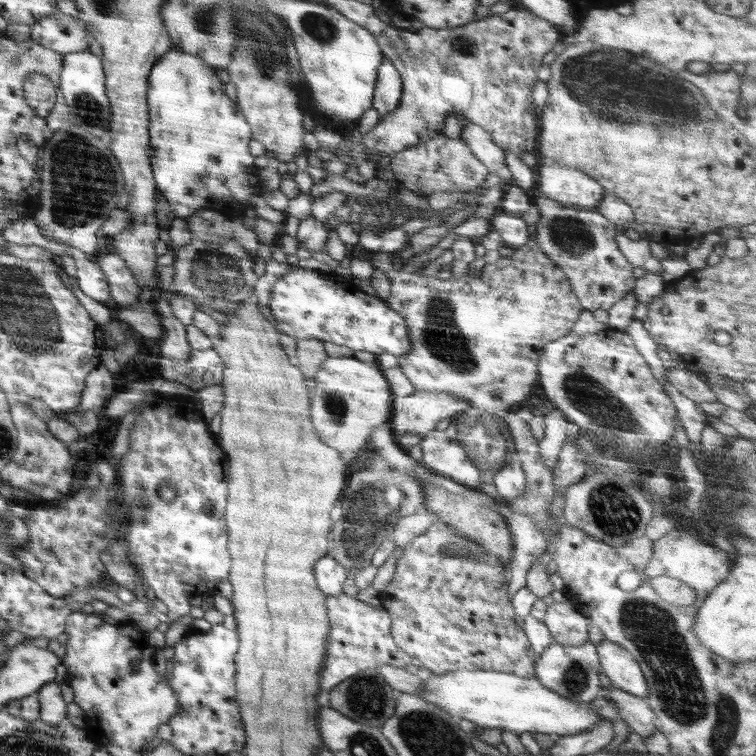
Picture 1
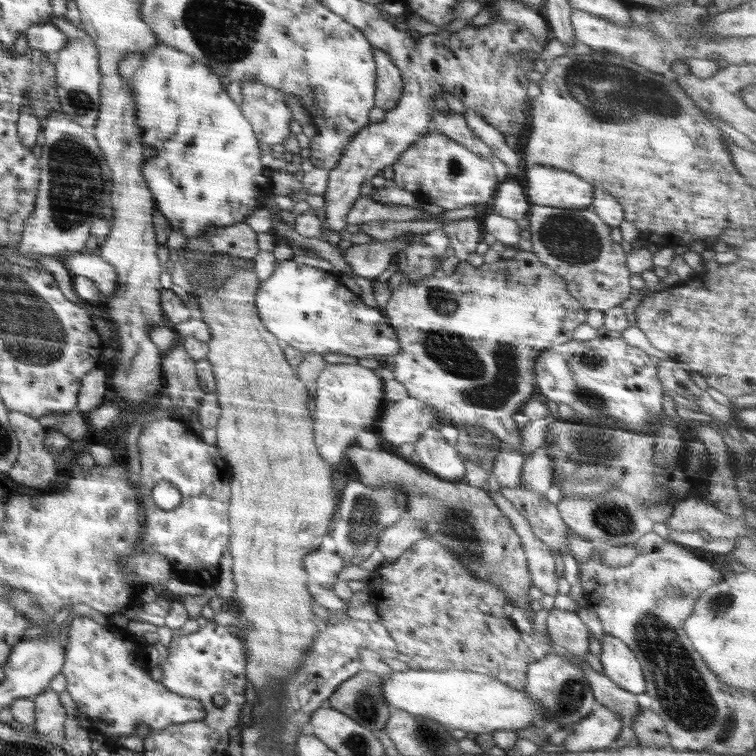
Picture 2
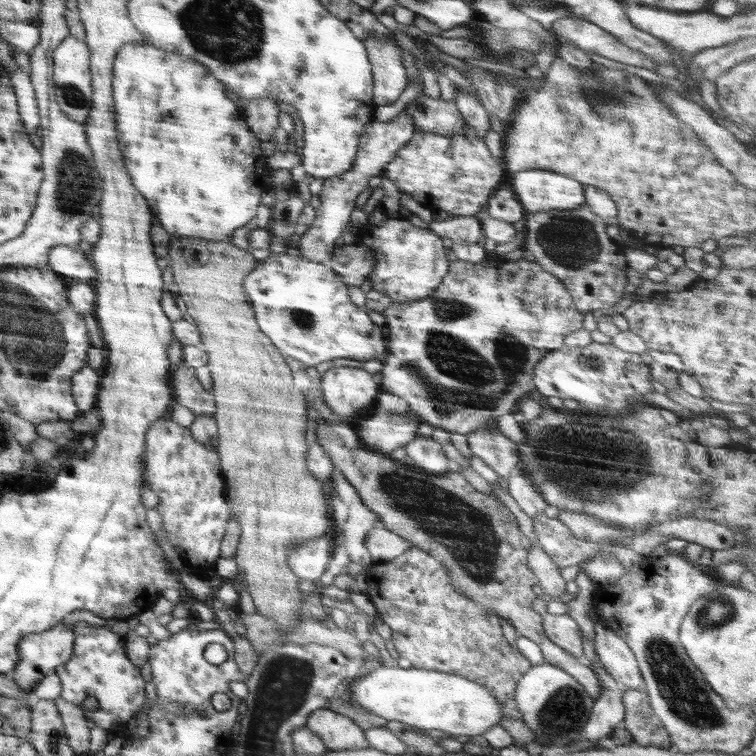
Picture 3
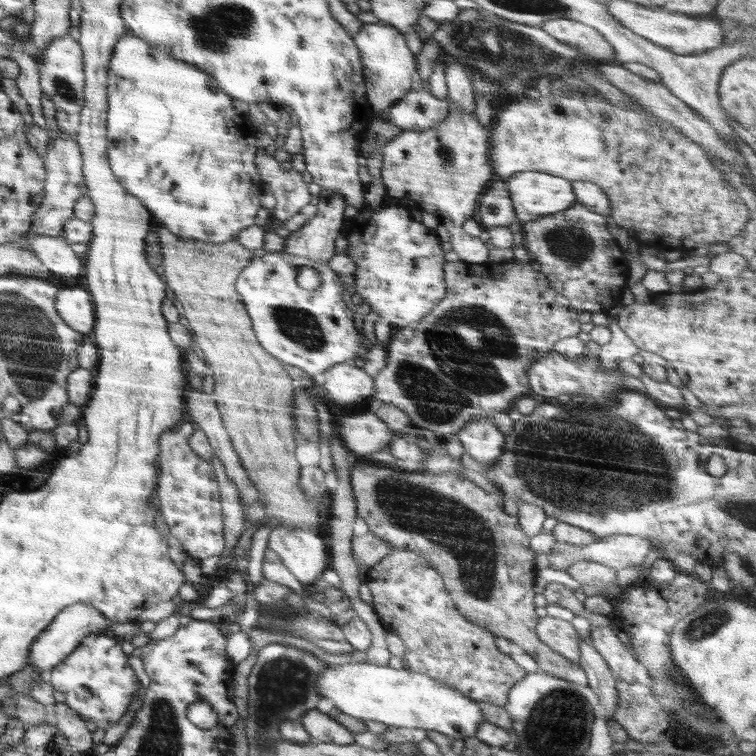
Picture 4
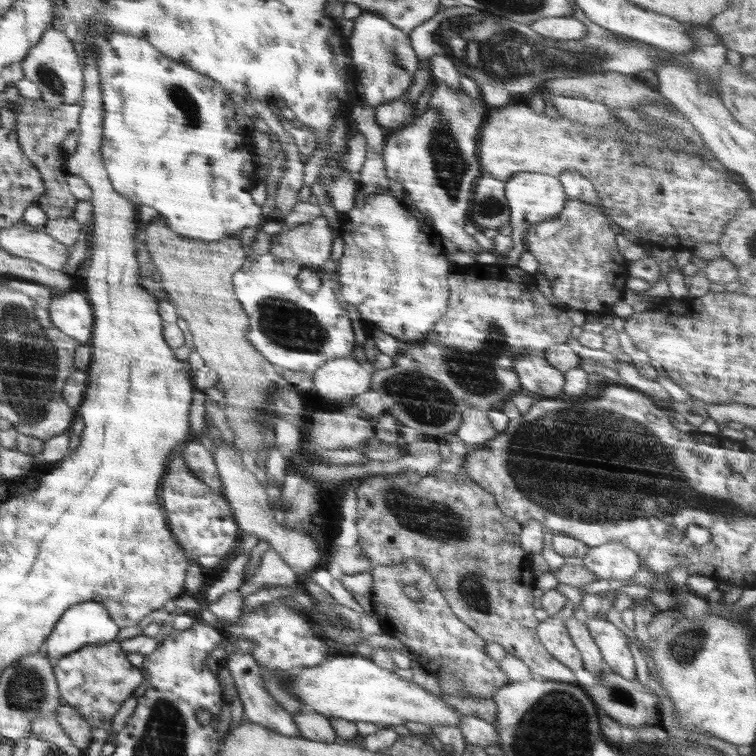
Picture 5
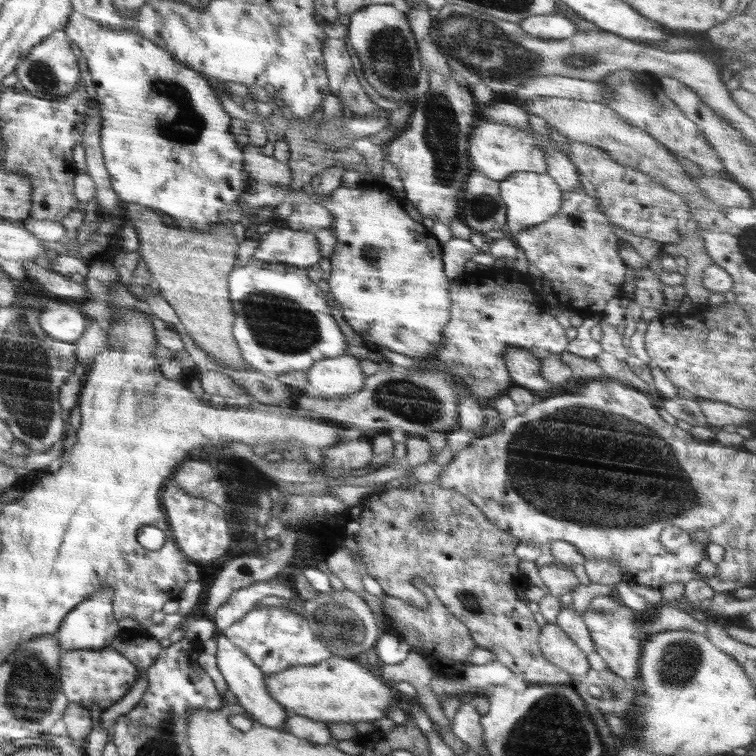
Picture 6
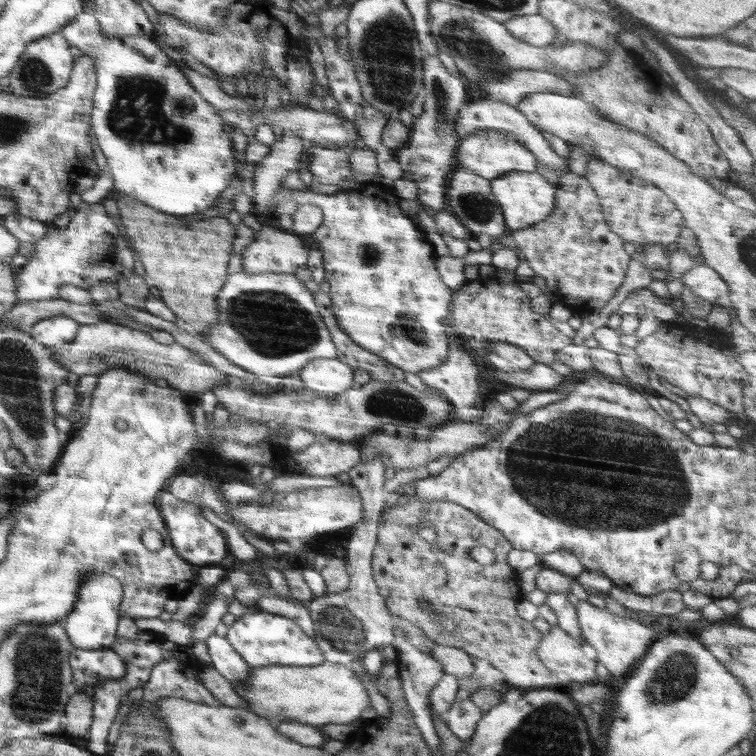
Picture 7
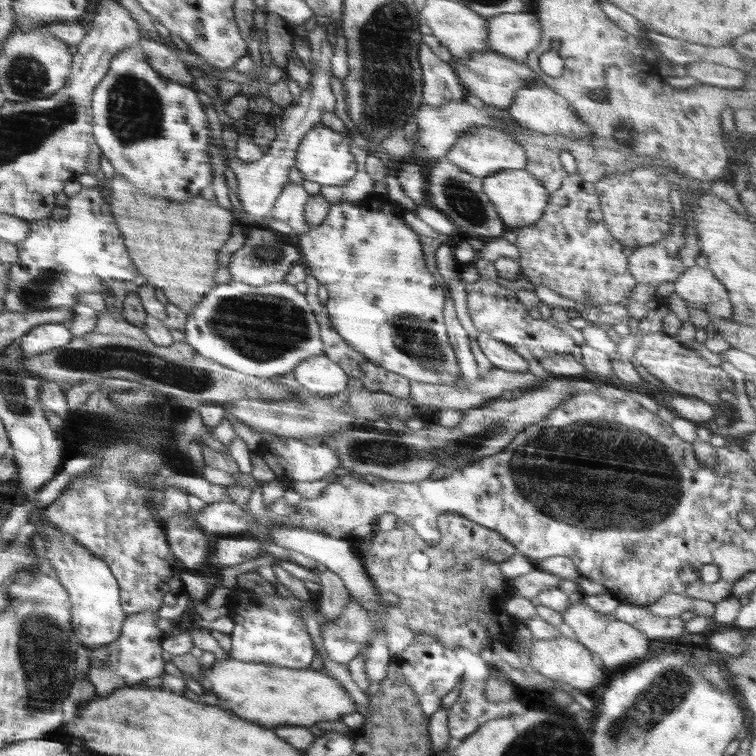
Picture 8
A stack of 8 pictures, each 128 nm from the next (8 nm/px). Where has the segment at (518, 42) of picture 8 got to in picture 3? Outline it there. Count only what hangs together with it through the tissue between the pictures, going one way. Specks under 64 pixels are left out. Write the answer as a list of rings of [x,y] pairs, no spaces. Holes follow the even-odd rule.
[[[563,18],[557,21],[550,31],[558,39],[576,44],[587,54],[596,53],[607,59],[650,71],[654,71],[657,67],[657,62],[653,58],[625,46],[616,36],[589,22],[588,19]]]

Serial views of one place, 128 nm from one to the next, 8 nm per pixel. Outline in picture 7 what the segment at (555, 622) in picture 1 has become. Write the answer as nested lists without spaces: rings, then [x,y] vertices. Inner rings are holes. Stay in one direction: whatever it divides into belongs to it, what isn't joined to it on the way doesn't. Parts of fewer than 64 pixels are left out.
[[[557,624],[548,634],[543,635],[538,644],[537,656],[546,668],[564,676],[564,680],[586,684],[597,678],[597,660],[585,656],[581,643],[571,638]]]

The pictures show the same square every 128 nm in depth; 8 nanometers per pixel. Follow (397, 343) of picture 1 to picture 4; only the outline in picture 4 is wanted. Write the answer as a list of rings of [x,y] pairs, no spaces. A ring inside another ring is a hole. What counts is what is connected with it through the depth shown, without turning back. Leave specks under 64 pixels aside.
[[[283,251],[267,252],[250,260],[250,264],[238,274],[235,287],[264,349],[278,360],[302,368],[309,375],[324,372],[338,363],[364,359],[372,347],[354,325],[353,313],[345,307],[346,287],[327,263]],[[306,266],[320,274],[320,286],[316,290],[304,290],[296,284],[298,270]]]

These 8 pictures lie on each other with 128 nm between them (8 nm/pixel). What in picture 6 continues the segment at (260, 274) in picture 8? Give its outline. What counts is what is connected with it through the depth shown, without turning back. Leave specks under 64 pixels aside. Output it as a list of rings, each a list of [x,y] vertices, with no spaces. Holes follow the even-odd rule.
[[[276,227],[261,236],[252,258],[268,265],[309,267],[317,265],[322,255],[312,231]]]

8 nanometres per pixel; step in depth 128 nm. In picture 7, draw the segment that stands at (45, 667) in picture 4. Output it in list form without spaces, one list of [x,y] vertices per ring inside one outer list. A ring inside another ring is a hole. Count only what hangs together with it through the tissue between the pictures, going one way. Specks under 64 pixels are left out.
[[[95,573],[88,576],[83,586],[78,590],[78,600],[68,616],[65,616],[64,632],[76,649],[98,650],[110,648],[115,642],[119,608],[123,597],[122,584],[112,576]]]

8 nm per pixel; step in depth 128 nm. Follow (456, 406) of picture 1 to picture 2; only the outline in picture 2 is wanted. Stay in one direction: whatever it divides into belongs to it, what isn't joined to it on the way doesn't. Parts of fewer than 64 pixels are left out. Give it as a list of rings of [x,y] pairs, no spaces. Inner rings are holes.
[[[414,397],[388,402],[382,416],[376,420],[378,432],[384,442],[400,446],[404,442],[420,440],[422,432],[439,421],[438,411],[430,404],[420,402]]]

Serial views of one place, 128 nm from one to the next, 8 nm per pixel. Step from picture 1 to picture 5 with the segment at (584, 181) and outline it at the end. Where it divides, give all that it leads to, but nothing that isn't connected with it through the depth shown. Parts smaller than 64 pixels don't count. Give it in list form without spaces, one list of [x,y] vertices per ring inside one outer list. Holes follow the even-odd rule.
[[[520,172],[505,181],[505,197],[510,207],[509,225],[512,227],[512,249],[503,254],[505,264],[517,267],[521,254],[525,251],[524,236],[527,230],[537,222],[556,217],[566,204],[568,195],[558,177],[548,174]]]

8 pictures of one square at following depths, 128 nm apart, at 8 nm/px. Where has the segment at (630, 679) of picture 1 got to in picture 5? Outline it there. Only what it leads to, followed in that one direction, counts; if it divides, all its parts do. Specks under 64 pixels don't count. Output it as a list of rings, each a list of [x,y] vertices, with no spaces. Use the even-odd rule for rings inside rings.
[[[589,615],[585,625],[588,627],[594,643],[597,644],[603,660],[609,664],[611,668],[610,670],[616,674],[619,674],[622,678],[636,679],[634,659],[627,642],[628,637],[607,619],[601,619],[596,616]]]

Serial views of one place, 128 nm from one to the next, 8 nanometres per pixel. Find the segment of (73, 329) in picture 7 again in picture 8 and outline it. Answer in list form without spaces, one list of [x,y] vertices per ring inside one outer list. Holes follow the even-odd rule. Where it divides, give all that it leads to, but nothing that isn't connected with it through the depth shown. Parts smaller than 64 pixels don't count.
[[[65,322],[44,323],[35,326],[19,339],[24,356],[34,356],[68,344],[73,339],[72,331]]]

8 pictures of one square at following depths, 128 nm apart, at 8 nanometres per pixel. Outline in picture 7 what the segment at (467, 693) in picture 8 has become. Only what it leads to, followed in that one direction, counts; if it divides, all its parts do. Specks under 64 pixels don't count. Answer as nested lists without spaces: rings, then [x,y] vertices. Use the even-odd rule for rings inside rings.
[[[468,697],[462,699],[461,702],[454,702],[452,707],[448,709],[446,724],[456,737],[468,742],[482,715],[484,712]]]

